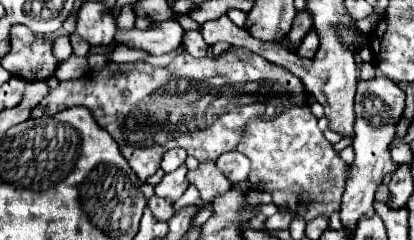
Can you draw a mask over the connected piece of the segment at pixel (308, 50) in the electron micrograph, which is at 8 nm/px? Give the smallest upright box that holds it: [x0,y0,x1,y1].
[296,31,318,59]

